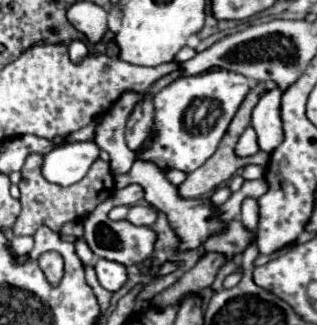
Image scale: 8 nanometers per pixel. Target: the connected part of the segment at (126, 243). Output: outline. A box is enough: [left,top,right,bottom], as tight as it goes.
[83,184,155,266]

